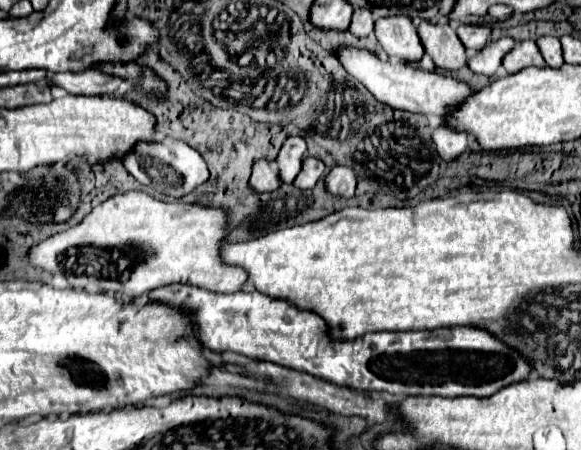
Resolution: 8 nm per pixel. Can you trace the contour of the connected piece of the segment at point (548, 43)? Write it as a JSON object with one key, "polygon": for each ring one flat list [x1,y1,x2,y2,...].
{"polygon":[[543,36,537,40,537,46,547,62,547,66,551,68,559,68,565,60,563,60,563,52,561,52,561,42,559,38,553,38,553,36]]}

